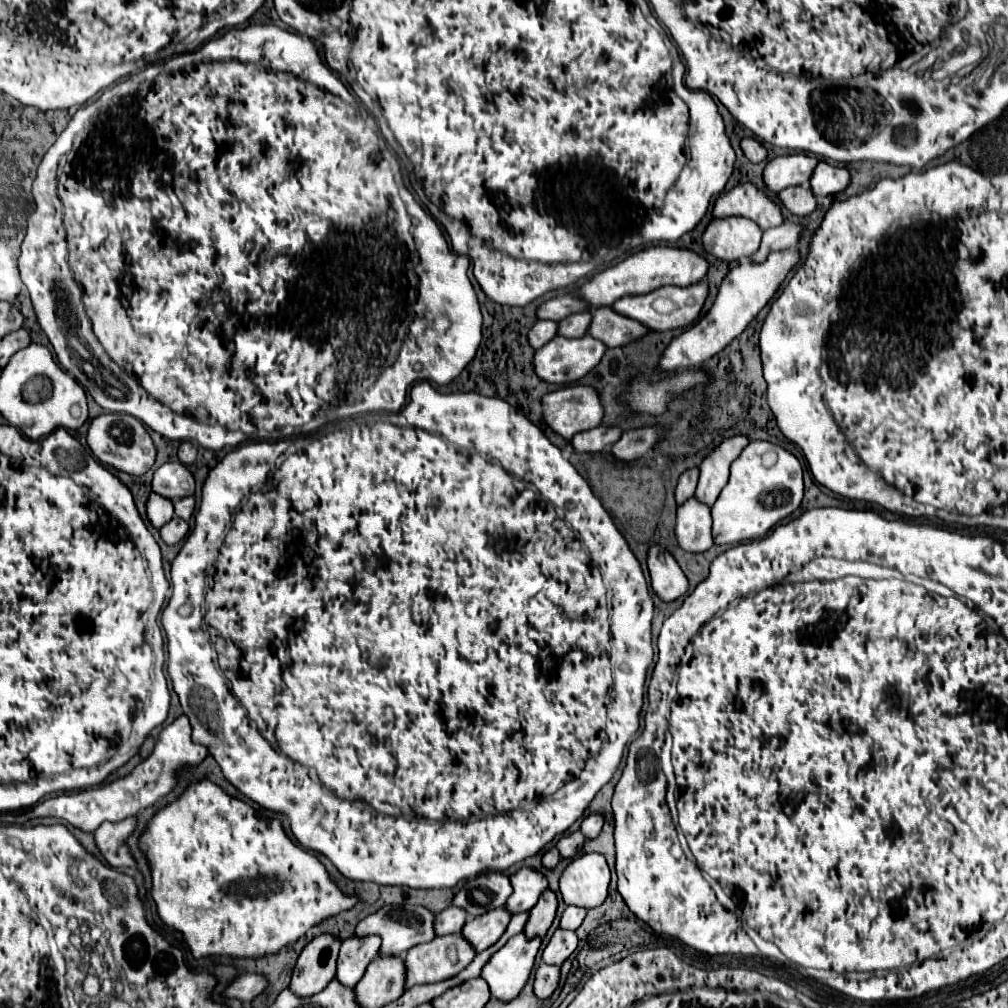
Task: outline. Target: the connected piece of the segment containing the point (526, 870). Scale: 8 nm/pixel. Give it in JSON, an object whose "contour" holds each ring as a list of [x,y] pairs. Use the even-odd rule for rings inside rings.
{"contour":[[[521,867],[517,873],[511,875],[513,895],[507,901],[507,909],[511,913],[529,911],[531,905],[535,905],[541,897],[541,893],[547,889],[547,877],[531,867]]]}

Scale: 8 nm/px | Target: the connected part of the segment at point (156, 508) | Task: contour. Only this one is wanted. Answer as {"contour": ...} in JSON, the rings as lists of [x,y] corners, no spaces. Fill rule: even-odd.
{"contour":[[[151,493],[147,501],[147,517],[157,529],[161,529],[173,519],[173,501],[159,493]]]}

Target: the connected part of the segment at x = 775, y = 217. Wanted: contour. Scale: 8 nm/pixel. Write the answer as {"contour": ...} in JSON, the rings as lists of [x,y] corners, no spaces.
{"contour":[[[739,183],[731,191],[721,193],[715,203],[713,215],[715,217],[741,215],[753,219],[765,231],[785,223],[781,207],[773,199],[769,199],[765,191],[757,189],[753,183]]]}

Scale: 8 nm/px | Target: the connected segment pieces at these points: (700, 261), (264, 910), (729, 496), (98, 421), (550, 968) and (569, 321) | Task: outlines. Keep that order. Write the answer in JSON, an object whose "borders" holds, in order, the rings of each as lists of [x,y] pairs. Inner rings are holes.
{"borders":[[[[649,247],[643,249],[625,261],[597,273],[591,281],[587,281],[577,293],[591,303],[591,307],[601,305],[613,305],[613,301],[625,297],[625,295],[643,295],[651,293],[665,285],[693,285],[701,281],[709,271],[709,261],[701,255],[697,255],[691,249],[679,249],[679,247]]],[[[209,779],[189,785],[175,803],[169,803],[149,821],[141,849],[153,869],[157,913],[165,925],[183,933],[193,957],[261,957],[275,953],[305,935],[317,921],[347,911],[359,901],[355,895],[339,893],[321,861],[293,845],[279,819],[259,817],[247,803],[229,797]]],[[[751,441],[731,465],[731,477],[711,507],[713,539],[717,545],[733,545],[763,537],[771,527],[787,519],[803,499],[801,463],[787,449],[769,441]]],[[[103,413],[95,417],[87,431],[87,443],[99,463],[117,471],[125,471],[129,475],[145,475],[155,461],[155,445],[147,429],[139,419],[125,413]]],[[[543,963],[537,973],[535,973],[535,995],[539,999],[547,999],[553,995],[553,991],[559,985],[559,977],[561,977],[561,967],[559,965],[547,965]]],[[[573,313],[571,317],[565,317],[563,321],[559,321],[559,335],[565,337],[585,337],[589,333],[589,325],[591,325],[591,313]]]]}

